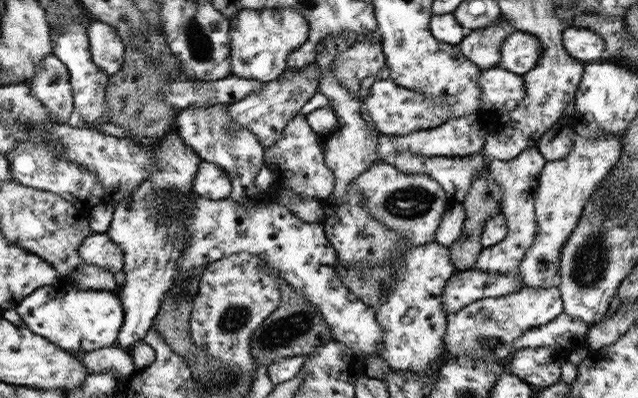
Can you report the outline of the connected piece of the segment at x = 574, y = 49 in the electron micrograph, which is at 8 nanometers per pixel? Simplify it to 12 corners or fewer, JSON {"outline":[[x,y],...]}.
{"outline":[[569,26],[562,43],[584,64],[606,57],[604,38]]}

